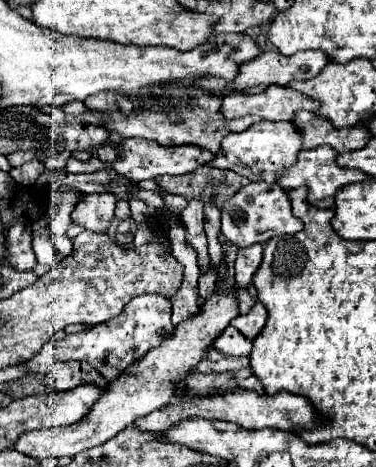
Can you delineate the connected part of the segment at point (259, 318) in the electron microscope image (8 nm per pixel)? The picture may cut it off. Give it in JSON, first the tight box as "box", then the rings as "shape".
{"box":[231,302,267,340],"shape":[[[257,302],[249,314],[245,316],[239,316],[235,318],[231,324],[247,338],[247,340],[255,340],[255,336],[263,330],[265,326],[265,320],[267,320],[267,310],[261,302]]]}

